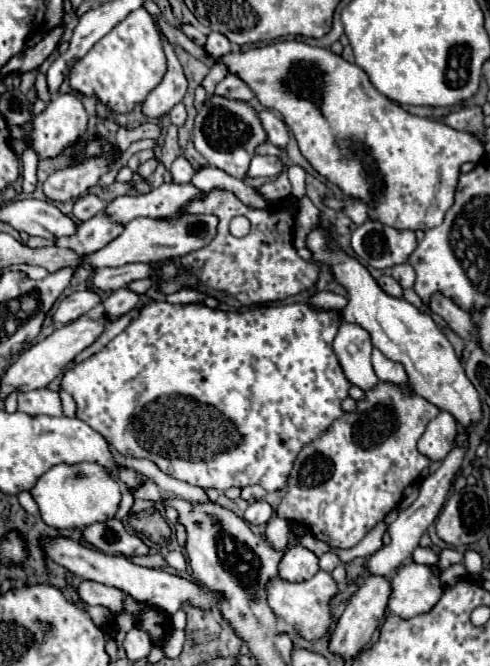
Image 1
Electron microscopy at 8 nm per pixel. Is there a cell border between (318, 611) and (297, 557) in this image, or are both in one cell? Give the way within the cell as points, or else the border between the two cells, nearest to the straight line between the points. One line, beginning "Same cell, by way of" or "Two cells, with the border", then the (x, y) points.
Two cells, with the border (278, 575), (283, 580), (287, 580), (287, 582), (302, 582), (315, 576), (320, 569)

